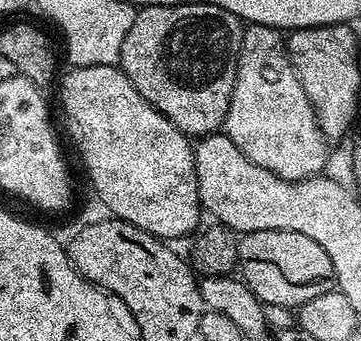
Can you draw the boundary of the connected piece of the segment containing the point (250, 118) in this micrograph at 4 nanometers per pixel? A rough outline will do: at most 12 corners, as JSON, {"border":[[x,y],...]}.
{"border":[[249,25],[222,130],[297,182],[329,143],[291,78],[285,35]]}

